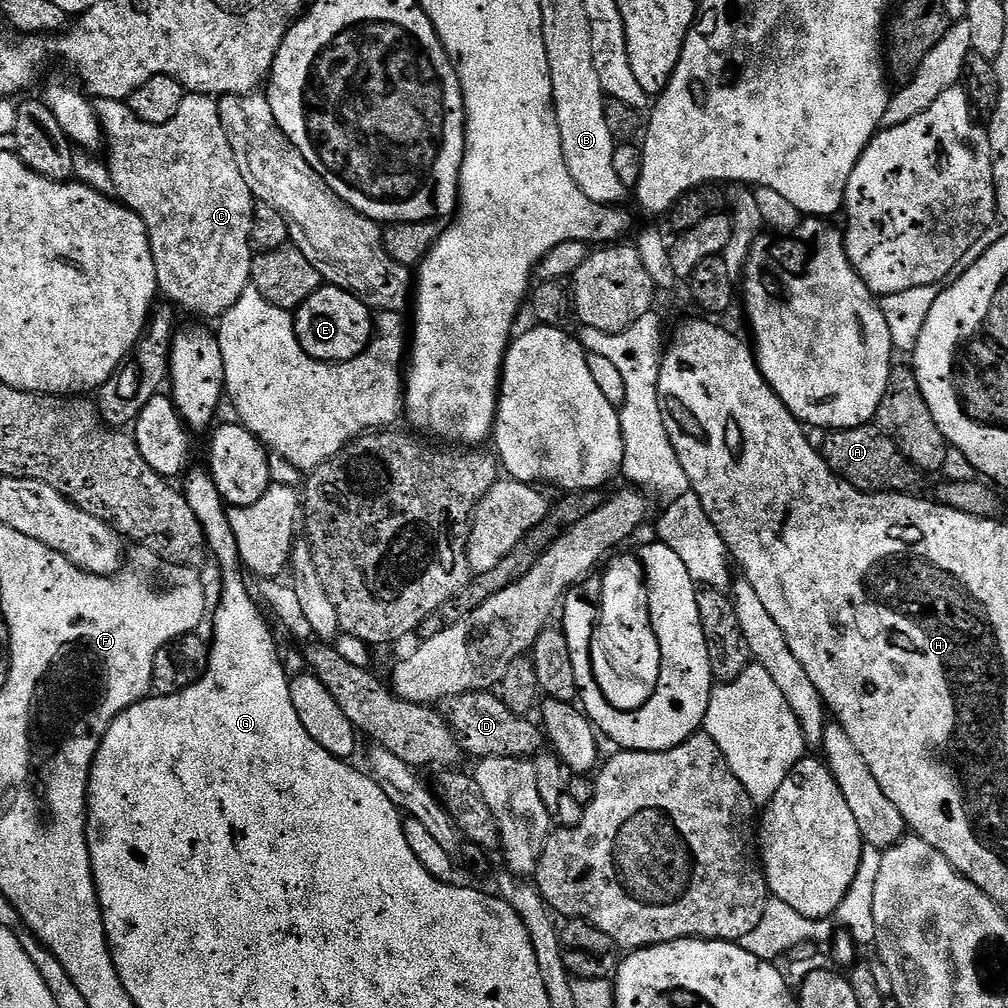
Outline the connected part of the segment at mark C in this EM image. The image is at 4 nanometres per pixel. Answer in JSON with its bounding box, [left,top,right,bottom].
[94,94,254,318]

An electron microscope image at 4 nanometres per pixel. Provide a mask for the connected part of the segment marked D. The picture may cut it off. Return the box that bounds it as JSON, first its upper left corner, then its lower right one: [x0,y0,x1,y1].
[446,691,542,758]

